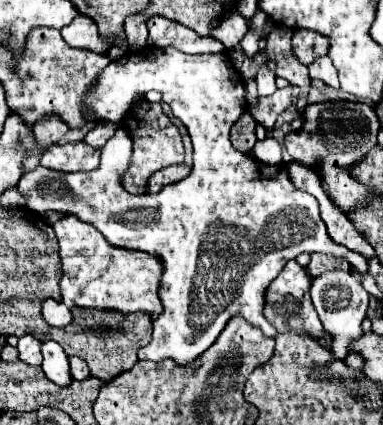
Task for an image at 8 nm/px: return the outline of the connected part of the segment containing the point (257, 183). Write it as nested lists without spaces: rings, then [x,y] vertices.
[[[141,49],[125,53],[121,59],[111,61],[109,67],[99,75],[97,89],[87,97],[89,113],[97,115],[99,121],[119,123],[127,109],[133,103],[135,95],[147,91],[161,91],[163,101],[169,103],[173,115],[183,121],[193,141],[193,169],[191,173],[173,185],[163,187],[159,193],[151,195],[131,195],[121,185],[121,175],[129,167],[133,153],[133,141],[125,128],[119,128],[101,149],[99,169],[89,173],[57,173],[45,167],[37,167],[19,181],[19,191],[27,197],[29,209],[35,213],[63,213],[75,215],[79,221],[93,225],[105,241],[113,247],[145,251],[155,255],[163,265],[159,297],[163,311],[153,319],[153,339],[143,353],[143,359],[161,361],[173,359],[177,365],[187,365],[195,361],[203,351],[207,351],[213,341],[219,337],[221,329],[227,325],[231,315],[241,315],[251,321],[251,325],[261,327],[263,333],[275,337],[277,331],[263,315],[265,289],[281,273],[289,259],[295,259],[299,253],[329,253],[341,259],[347,259],[357,271],[367,271],[367,261],[363,255],[337,245],[327,235],[327,227],[319,217],[319,203],[313,195],[299,191],[287,177],[285,165],[265,165],[249,155],[239,153],[231,141],[231,125],[241,117],[247,107],[245,101],[245,81],[241,73],[229,63],[227,53],[207,53],[207,55],[187,55],[177,49]]]

